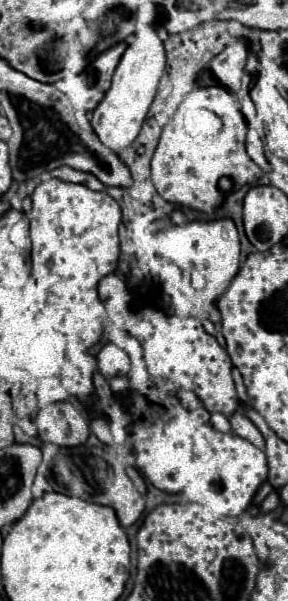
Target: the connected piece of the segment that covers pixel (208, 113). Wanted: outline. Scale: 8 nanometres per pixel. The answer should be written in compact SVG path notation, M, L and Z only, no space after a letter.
M217 85L195 89L185 101L179 103L175 115L163 127L159 145L153 153L151 173L157 193L175 205L185 205L207 213L215 211L223 201L223 193L217 187L219 177L231 177L235 189L239 189L241 185L253 183L263 175L245 151L245 133L245 119L239 115L235 99L225 87Z

